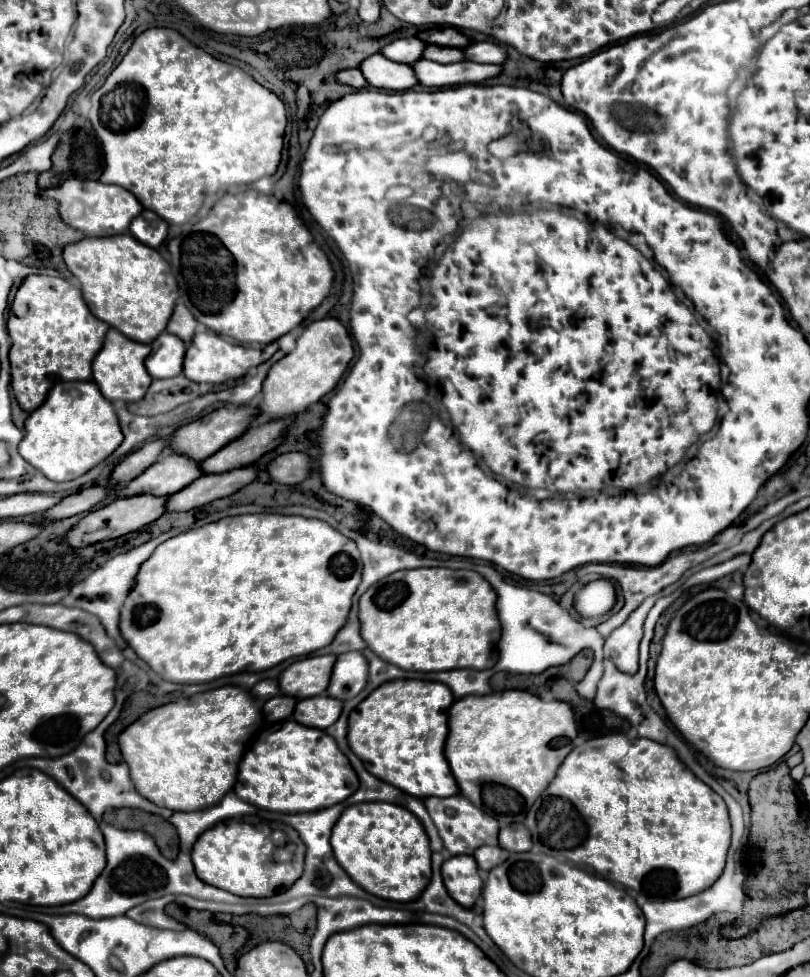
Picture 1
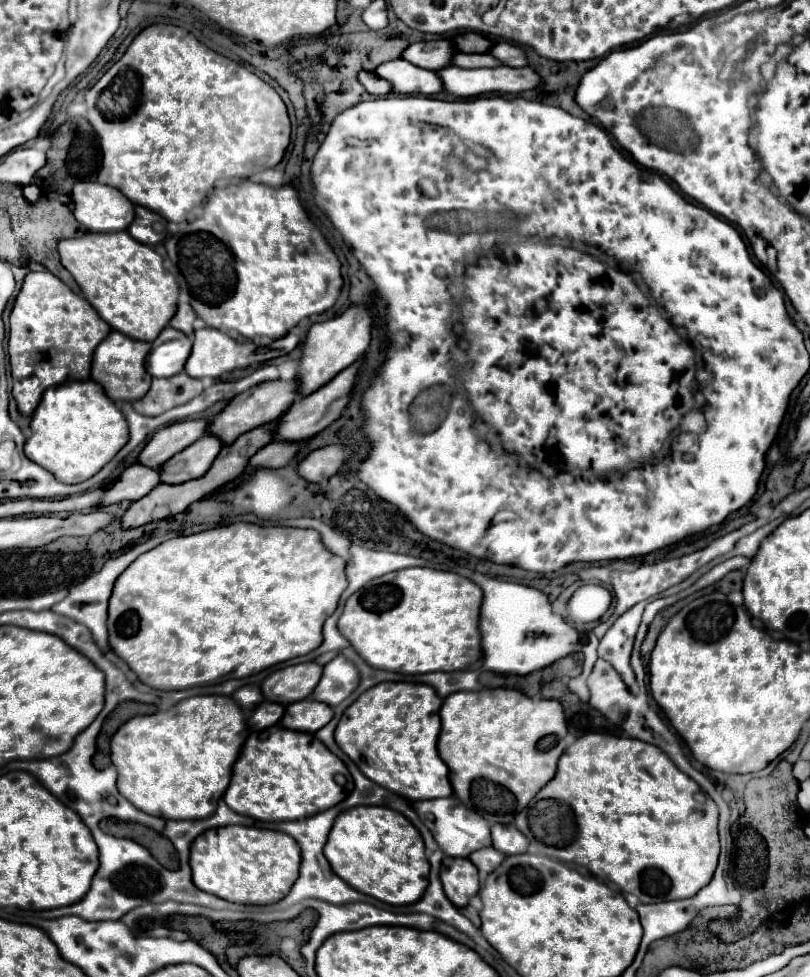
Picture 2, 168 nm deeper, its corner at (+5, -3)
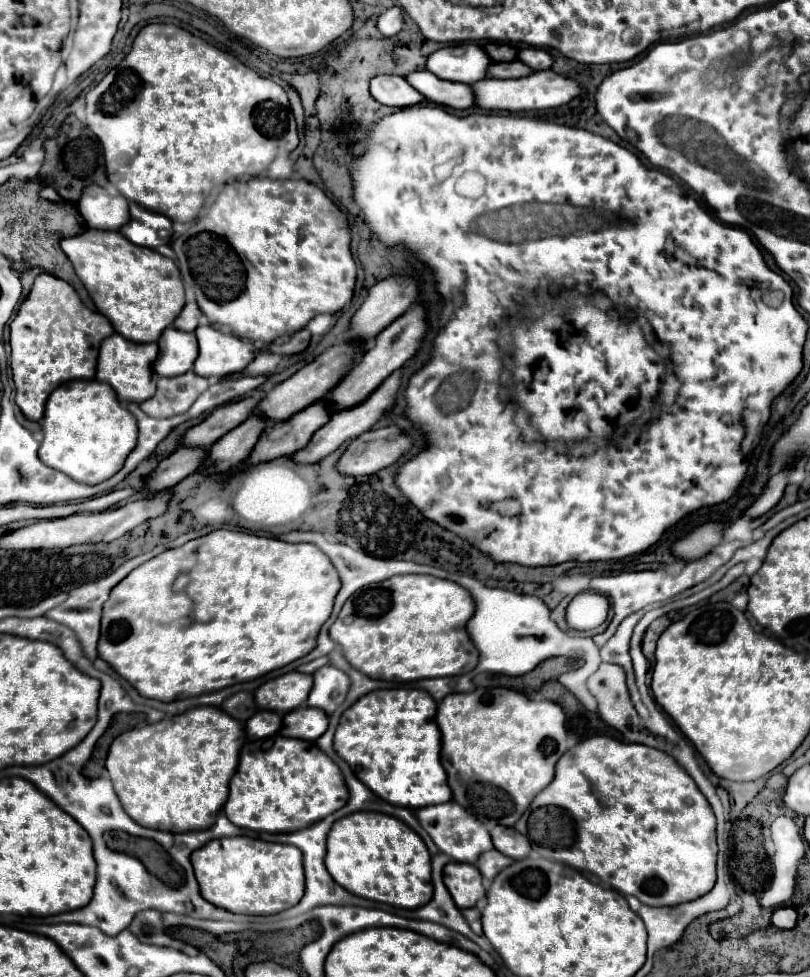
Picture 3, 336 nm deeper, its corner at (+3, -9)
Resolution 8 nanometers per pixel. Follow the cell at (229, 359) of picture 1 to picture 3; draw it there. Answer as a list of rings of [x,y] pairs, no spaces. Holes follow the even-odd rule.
[[[209,325],[197,327],[199,357],[193,371],[201,377],[227,377],[231,373],[241,373],[253,359],[253,343],[241,341],[231,333],[221,333]]]

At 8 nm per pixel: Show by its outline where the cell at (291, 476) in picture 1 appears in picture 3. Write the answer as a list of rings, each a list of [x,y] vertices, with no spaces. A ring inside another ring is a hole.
[[[397,427],[371,429],[349,443],[337,461],[337,471],[347,477],[371,475],[395,463],[411,445],[411,437],[403,435]]]

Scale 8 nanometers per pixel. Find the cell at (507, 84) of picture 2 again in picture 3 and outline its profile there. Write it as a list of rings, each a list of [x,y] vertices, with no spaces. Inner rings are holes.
[[[551,69],[547,71],[535,71],[527,77],[519,79],[491,79],[485,77],[471,85],[475,105],[483,109],[501,109],[501,111],[531,111],[531,109],[549,109],[559,107],[573,99],[579,93],[579,85],[571,79],[565,79]]]

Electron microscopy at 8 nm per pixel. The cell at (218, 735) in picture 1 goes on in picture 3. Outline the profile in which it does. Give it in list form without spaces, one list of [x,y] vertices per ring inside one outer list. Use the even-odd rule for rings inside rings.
[[[195,707],[181,715],[165,717],[159,723],[121,733],[109,747],[109,777],[123,809],[139,825],[169,833],[205,829],[215,823],[217,813],[227,801],[229,781],[235,773],[243,743],[245,729],[241,723],[237,723],[237,719],[225,715],[221,707]]]

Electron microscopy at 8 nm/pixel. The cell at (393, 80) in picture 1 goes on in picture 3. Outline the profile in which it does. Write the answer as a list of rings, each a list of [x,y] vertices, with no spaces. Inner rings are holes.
[[[427,69],[411,71],[409,75],[405,75],[405,81],[431,103],[447,105],[447,107],[455,107],[455,109],[467,109],[473,105],[473,93],[471,93],[469,85],[441,81]]]

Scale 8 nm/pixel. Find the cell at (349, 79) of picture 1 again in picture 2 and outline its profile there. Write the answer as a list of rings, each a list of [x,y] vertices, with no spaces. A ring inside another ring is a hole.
[[[361,71],[359,73],[359,81],[361,85],[375,97],[381,97],[381,95],[389,95],[393,89],[391,89],[391,83],[389,81],[383,81],[381,77],[377,77],[375,73],[371,71]]]

